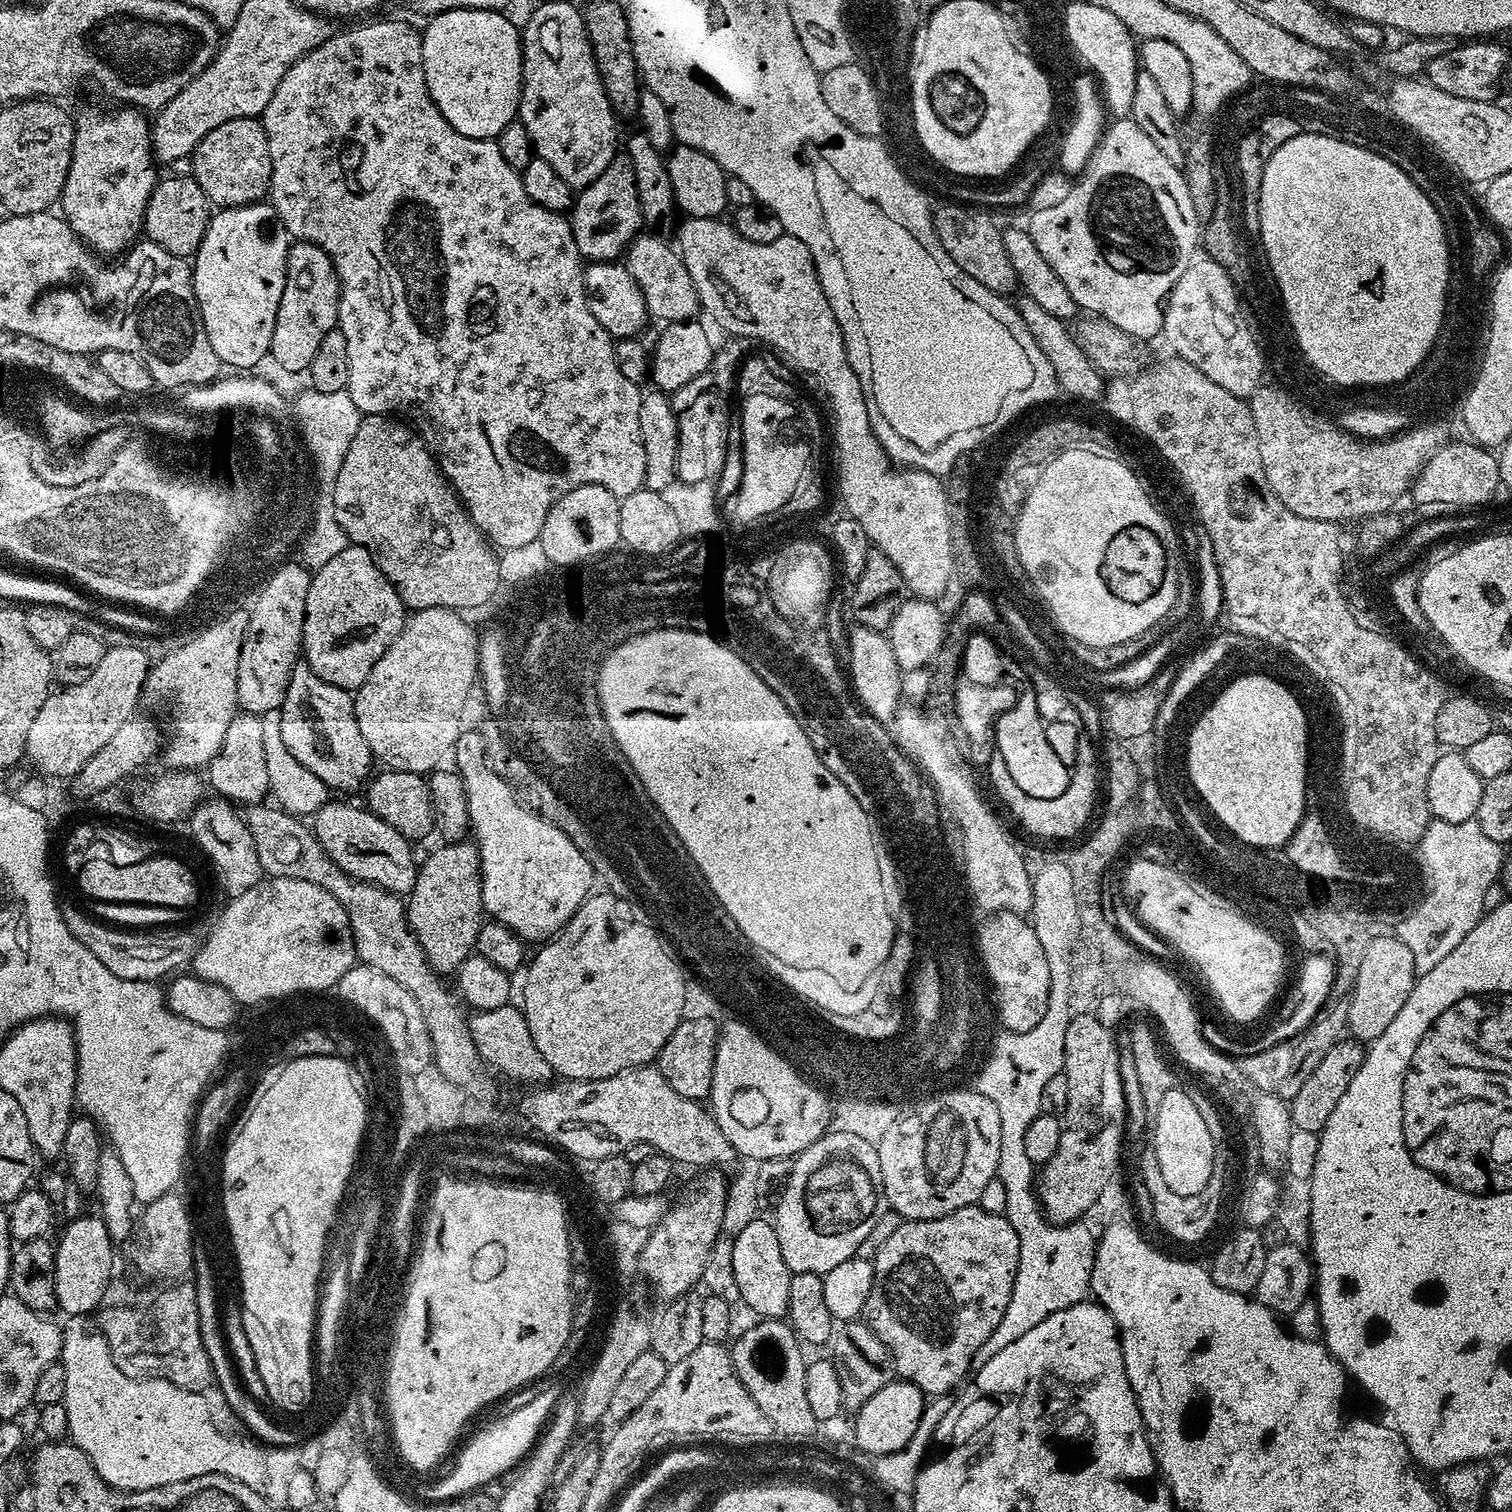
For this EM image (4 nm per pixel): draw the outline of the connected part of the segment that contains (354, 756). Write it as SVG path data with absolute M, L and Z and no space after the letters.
M300 662L290 678L290 686L286 690L286 698L279 706L281 712L282 741L286 749L311 774L316 774L328 790L337 788L340 792L352 792L363 785L373 775L374 757L362 730L358 730L356 721L356 702L353 693L346 688L330 686L330 682L322 682L318 674L308 669L307 663Z

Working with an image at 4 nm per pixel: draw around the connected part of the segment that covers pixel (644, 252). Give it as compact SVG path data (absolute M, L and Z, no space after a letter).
M641 234L628 246L626 267L638 282L638 290L642 290L642 298L648 307L648 315L653 321L688 322L695 312L701 311L700 298L692 281L690 270L686 270L684 257L675 247L672 248L660 234Z

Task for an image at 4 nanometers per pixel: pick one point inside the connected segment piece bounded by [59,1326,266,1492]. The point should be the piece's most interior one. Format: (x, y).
(139, 1434)

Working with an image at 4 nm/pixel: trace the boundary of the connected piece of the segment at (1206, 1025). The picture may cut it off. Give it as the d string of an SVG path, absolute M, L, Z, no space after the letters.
M1311 953L1306 956L1304 966L1298 969L1297 984L1292 988L1294 1000L1292 1002L1292 1010L1282 1018L1276 1019L1266 1030L1263 1036L1260 1036L1252 1041L1238 1040L1232 1035L1226 1035L1225 1032L1216 1025L1208 1022L1201 1023L1201 1032L1212 1046L1215 1046L1222 1052L1229 1055L1246 1055L1254 1054L1258 1051L1264 1051L1272 1045L1280 1042L1289 1041L1299 1035L1301 1029L1306 1027L1324 1007L1331 997L1331 986L1334 980L1335 964L1331 957L1320 953Z

